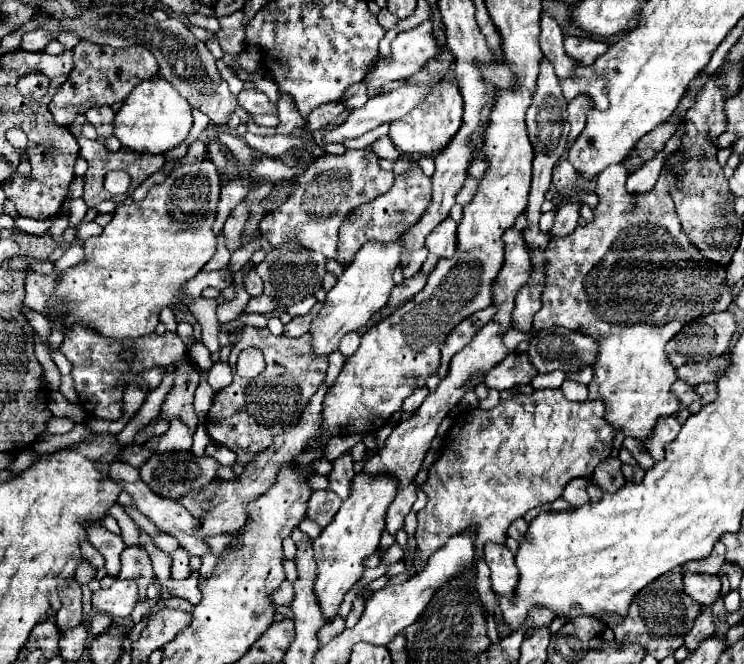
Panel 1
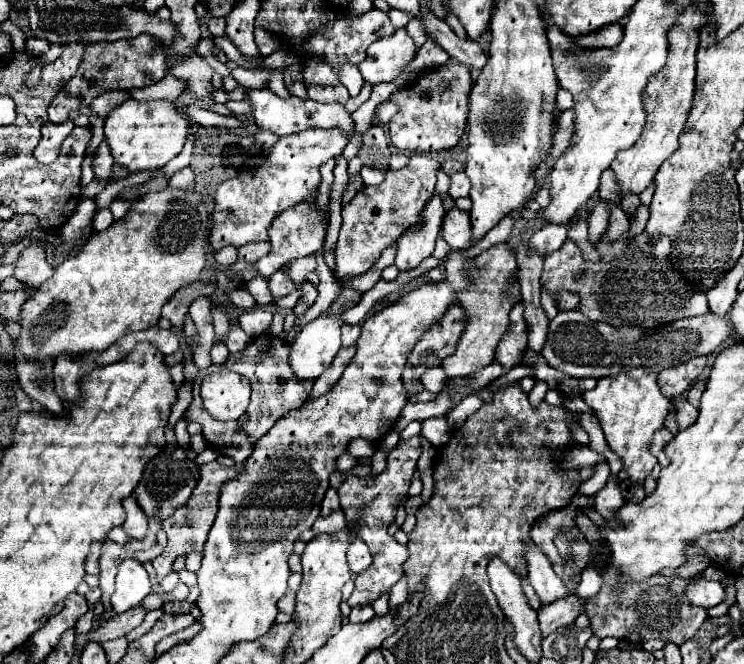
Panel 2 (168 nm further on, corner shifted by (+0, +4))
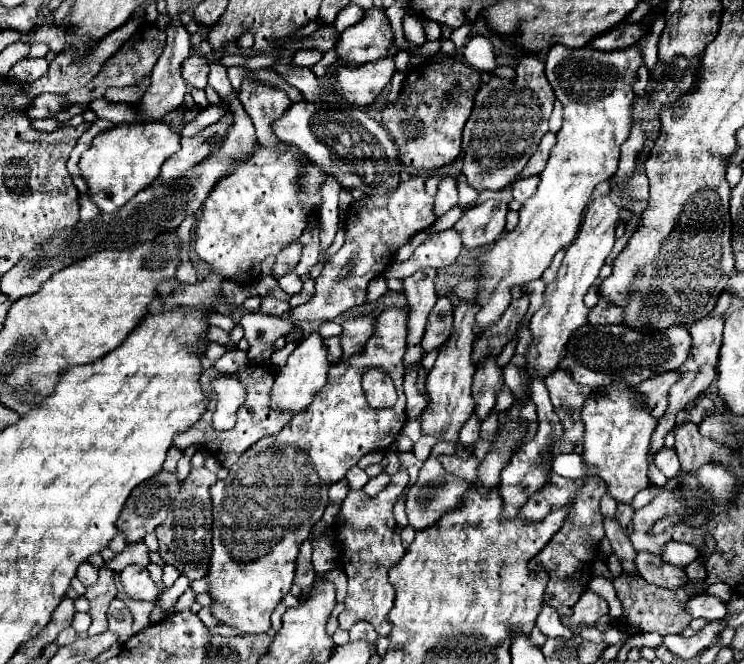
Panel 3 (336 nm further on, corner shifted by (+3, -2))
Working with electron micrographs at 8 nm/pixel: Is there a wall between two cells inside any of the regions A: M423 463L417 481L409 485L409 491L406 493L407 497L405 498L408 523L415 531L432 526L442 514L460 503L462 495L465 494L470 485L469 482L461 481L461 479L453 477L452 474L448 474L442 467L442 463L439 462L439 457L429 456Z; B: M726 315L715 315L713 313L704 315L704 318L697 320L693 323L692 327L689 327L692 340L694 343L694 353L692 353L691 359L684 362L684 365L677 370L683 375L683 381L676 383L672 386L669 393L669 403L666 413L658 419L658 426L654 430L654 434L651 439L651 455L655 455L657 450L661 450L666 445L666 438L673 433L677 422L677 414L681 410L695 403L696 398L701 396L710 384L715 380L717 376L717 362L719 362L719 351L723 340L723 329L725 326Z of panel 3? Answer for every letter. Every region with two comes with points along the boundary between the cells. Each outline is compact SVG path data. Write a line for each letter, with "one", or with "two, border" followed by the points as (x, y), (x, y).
A: one
B: one

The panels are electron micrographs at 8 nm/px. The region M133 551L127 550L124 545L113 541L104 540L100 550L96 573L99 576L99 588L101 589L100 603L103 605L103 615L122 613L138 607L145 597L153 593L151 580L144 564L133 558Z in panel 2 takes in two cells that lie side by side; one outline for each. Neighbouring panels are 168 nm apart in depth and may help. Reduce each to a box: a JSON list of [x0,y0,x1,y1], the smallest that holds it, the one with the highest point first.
[[96,540,134,615],[110,558,153,613]]

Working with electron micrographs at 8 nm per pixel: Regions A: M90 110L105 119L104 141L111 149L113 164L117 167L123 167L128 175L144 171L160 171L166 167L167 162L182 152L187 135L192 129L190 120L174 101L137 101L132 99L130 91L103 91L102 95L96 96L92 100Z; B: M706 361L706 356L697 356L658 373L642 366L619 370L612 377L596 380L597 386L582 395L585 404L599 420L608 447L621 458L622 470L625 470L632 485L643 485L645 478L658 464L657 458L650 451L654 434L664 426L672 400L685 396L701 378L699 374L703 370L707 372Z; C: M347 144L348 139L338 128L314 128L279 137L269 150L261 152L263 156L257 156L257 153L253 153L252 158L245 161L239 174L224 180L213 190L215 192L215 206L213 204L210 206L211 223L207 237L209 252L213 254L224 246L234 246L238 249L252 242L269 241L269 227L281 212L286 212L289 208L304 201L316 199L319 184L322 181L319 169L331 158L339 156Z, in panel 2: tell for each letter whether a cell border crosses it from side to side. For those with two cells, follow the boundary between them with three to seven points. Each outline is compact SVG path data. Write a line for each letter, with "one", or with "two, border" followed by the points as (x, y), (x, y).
A: two, border (131, 99), (127, 99), (117, 105), (105, 118)
B: two, border (658, 373), (658, 387), (671, 401)
C: one

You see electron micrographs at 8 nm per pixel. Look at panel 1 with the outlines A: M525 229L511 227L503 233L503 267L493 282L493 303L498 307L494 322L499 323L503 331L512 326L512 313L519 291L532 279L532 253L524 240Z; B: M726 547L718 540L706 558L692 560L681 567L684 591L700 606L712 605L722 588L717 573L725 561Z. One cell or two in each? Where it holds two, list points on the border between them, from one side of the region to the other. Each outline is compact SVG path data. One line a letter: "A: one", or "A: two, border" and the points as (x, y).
A: one
B: two, border (682, 571), (699, 572), (716, 574)

